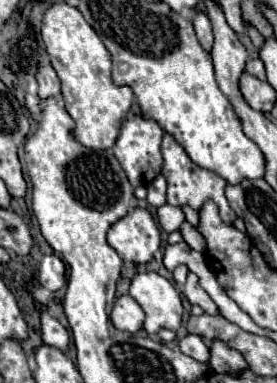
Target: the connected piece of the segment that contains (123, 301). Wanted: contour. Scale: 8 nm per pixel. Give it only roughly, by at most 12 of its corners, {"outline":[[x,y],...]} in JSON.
{"outline":[[130,295],[114,303],[116,329],[136,333],[144,323],[142,307]]}

